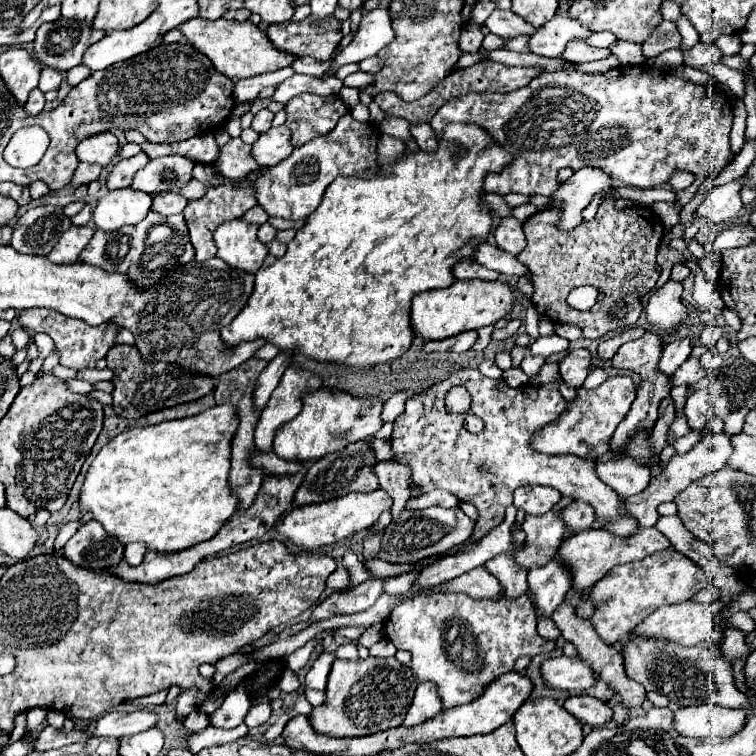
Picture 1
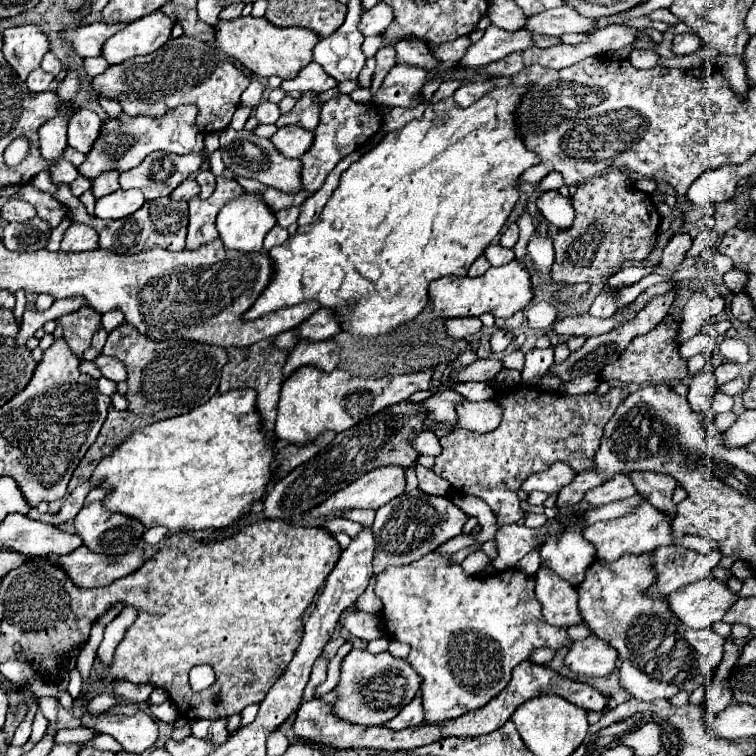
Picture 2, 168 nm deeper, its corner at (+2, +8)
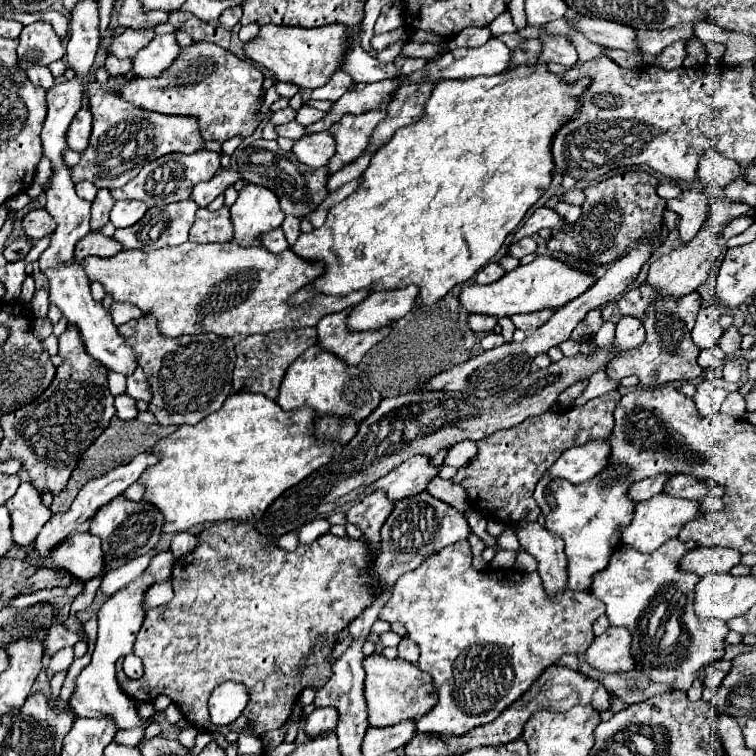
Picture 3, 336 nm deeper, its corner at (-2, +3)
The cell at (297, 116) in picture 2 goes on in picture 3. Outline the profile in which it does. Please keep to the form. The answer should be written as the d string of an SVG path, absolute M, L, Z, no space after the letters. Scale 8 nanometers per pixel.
M290 121L288 125L278 125L278 127L276 127L276 133L278 133L280 137L288 137L288 139L296 141L296 139L300 139L300 137L306 135L306 127L300 125L298 121Z

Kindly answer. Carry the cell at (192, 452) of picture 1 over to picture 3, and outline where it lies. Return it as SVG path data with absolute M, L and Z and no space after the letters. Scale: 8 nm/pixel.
M236 393L230 395L222 409L204 417L196 425L180 425L174 433L162 437L148 453L156 453L160 461L150 465L140 483L144 485L142 501L152 503L164 515L164 533L188 531L198 523L216 521L258 521L268 505L274 503L288 487L300 483L314 469L328 463L340 453L338 443L318 443L312 433L314 413L312 409L284 411L276 401L266 395Z

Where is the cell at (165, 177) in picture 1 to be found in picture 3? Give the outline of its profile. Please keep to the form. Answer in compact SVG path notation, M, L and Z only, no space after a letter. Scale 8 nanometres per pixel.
M196 151L192 155L186 153L170 153L164 155L156 161L150 161L132 181L128 181L124 187L120 189L112 189L112 197L114 199L138 199L144 201L148 207L152 205L168 205L174 201L182 201L190 197L190 191L196 183L200 181L210 181L216 171L220 169L220 157L216 151Z

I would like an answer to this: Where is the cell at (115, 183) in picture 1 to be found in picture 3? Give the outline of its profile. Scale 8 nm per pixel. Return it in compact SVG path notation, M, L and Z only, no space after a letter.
M98 189L98 195L92 201L92 221L90 221L92 231L98 231L100 227L104 227L108 223L108 213L114 203L116 201L110 195L110 189Z

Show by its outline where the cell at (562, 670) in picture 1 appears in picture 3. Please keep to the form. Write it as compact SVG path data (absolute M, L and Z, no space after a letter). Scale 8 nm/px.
M610 627L604 635L594 637L586 651L586 663L602 673L620 673L634 669L628 653L632 637L624 627Z

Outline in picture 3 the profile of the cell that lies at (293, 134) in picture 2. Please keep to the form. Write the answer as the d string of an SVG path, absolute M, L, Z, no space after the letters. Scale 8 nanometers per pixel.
M328 131L304 135L292 147L292 153L298 157L300 163L308 167L324 167L334 153L334 141Z

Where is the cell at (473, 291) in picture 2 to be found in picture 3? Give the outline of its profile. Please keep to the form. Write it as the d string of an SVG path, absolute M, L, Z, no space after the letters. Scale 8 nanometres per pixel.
M536 257L528 265L518 265L514 271L506 273L494 283L488 285L464 285L458 303L460 309L478 315L492 315L492 317L510 317L516 313L534 313L542 309L560 309L568 301L582 295L594 279L578 269L572 269L552 257Z

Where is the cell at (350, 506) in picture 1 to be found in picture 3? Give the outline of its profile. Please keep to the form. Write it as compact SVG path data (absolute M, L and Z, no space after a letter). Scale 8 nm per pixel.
M412 457L372 483L370 491L384 491L388 501L400 501L424 491L426 483L434 479L436 473L438 467L432 467L428 463L428 457Z

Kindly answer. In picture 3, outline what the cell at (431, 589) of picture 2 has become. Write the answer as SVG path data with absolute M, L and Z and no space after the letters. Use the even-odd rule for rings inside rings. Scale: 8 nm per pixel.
M458 541L454 545L448 545L444 547L442 551L434 553L432 557L428 557L416 571L412 573L406 573L404 577L400 577L394 585L394 593L390 597L390 601L384 605L384 609L380 611L380 619L384 621L398 621L406 627L408 631L408 637L420 647L420 659L418 659L418 667L426 673L432 675L432 683L434 683L434 689L438 693L438 703L422 717L416 721L416 731L418 733L440 733L440 735L464 735L468 733L470 729L478 727L478 725L486 725L490 721L494 721L508 705L512 705L534 681L536 675L540 675L546 667L550 667L560 655L564 653L584 653L586 647L592 643L594 639L594 633L592 625L598 618L596 613L604 613L604 603L596 597L592 597L590 591L564 591L560 597L556 597L556 601L550 601L544 597L544 589L542 589L542 581L540 581L540 575L534 571L534 573L516 573L514 569L484 569L484 571L476 571L472 567L472 551L470 551L470 543L468 541ZM510 669L514 671L514 679L510 683L508 675L510 675Z

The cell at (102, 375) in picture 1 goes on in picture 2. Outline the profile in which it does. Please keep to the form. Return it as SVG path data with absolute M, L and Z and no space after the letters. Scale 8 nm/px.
M100 354L94 362L98 364L98 368L102 370L102 374L104 374L108 380L114 380L114 382L126 382L128 372L126 372L126 368L124 368L124 364L122 364L120 360L116 360L116 358L112 358L112 356Z

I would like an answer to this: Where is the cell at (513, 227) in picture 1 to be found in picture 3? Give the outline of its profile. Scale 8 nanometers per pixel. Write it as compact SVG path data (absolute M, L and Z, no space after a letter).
M522 237L522 239L514 241L514 243L508 247L508 253L510 253L512 257L520 259L520 257L524 257L524 255L528 255L528 253L534 253L534 249L536 249L536 241L534 241L532 237Z

